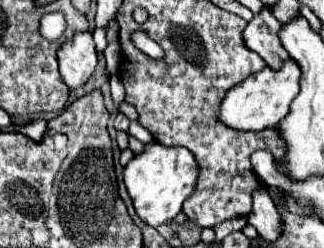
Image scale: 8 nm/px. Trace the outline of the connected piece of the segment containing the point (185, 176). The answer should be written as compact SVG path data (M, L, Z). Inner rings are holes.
M158 141L144 145L144 151L134 155L134 159L124 169L124 183L134 201L134 209L138 217L158 227L166 221L172 221L180 211L184 201L196 191L196 181L200 175L200 167L192 153L186 147L166 147Z

